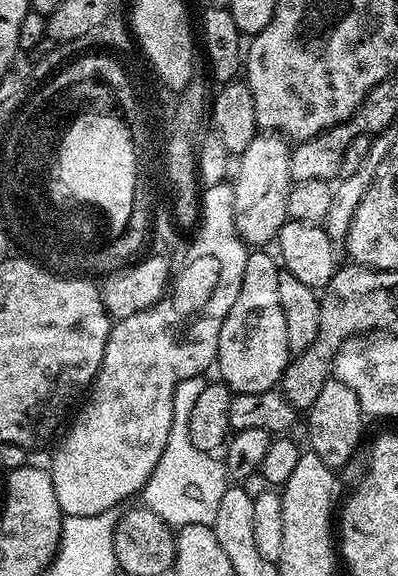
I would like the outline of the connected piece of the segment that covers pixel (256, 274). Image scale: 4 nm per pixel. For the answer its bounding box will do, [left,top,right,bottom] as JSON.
[215,250,290,394]

